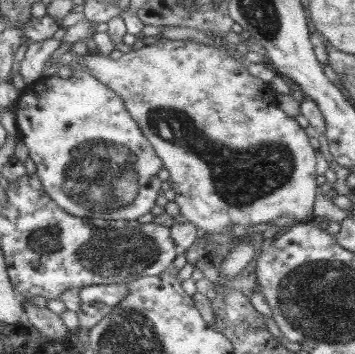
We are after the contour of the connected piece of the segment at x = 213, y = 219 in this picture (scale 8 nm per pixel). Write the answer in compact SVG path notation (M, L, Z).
M158 38L148 41L148 43L142 48L138 48L138 50L125 50L119 60L113 60L109 56L104 57L99 55L99 53L93 54L88 51L84 55L64 53L57 62L45 69L43 72L44 76L56 76L60 64L68 66L71 70L84 69L123 99L124 106L131 114L132 120L138 124L142 134L148 139L156 155L162 159L163 167L168 170L171 189L175 192L174 201L178 204L181 215L186 217L187 222L194 223L198 229L209 232L210 235L237 234L249 226L268 223L268 221L272 222L275 218L280 218L280 216L294 218L296 222L302 222L312 217L314 198L320 192L316 180L315 149L310 145L309 137L304 132L304 128L298 125L296 119L286 115L277 106L275 90L267 82L250 74L247 69L247 62L243 59L231 57L218 46L194 42L192 40Z

